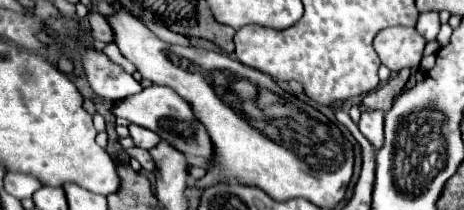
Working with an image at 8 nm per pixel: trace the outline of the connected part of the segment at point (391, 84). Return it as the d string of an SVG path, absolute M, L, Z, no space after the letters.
M410 69L398 71L398 75L394 75L386 85L382 85L382 87L374 89L372 93L364 95L362 97L362 105L366 109L382 109L382 111L388 111L390 105L394 103L394 97L404 89L408 77L410 77Z

